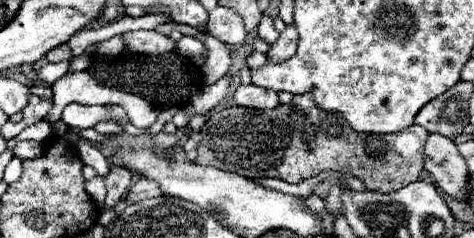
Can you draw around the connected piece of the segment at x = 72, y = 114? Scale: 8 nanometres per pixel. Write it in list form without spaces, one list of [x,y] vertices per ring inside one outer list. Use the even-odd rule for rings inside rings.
[[[69,103],[62,114],[62,120],[67,122],[67,127],[73,131],[87,129],[99,121],[113,121],[113,119],[115,121],[127,121],[129,117],[119,105],[87,107],[87,105],[79,105],[79,103]]]

